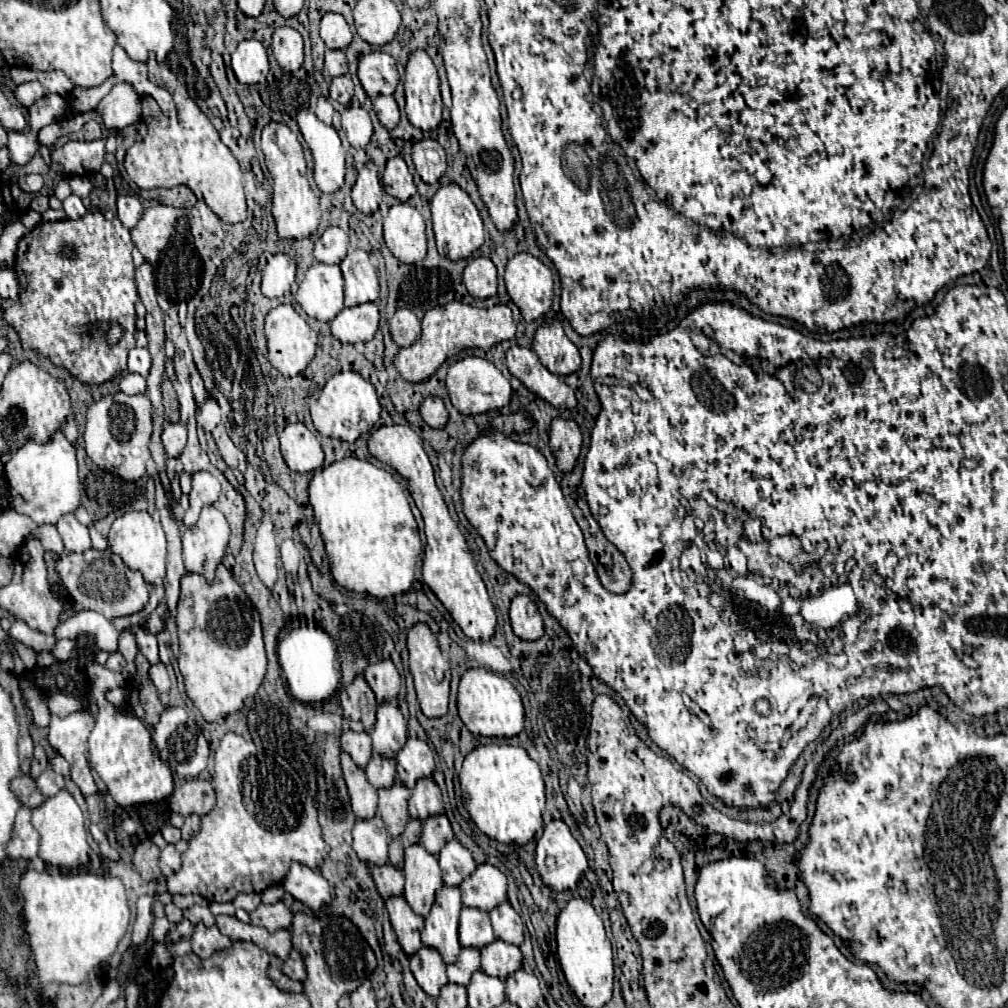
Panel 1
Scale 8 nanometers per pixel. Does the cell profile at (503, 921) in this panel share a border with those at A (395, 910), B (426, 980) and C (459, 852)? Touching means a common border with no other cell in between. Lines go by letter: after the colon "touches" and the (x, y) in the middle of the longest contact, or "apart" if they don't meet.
A: apart
B: apart
C: apart

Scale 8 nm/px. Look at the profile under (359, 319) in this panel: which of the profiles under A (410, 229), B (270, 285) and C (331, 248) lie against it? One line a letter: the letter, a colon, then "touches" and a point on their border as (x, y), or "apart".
A: apart
B: apart
C: apart

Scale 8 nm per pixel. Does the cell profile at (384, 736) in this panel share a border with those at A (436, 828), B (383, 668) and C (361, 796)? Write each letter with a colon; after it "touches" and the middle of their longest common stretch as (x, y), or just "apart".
A: apart
B: touches (387, 701)
C: apart

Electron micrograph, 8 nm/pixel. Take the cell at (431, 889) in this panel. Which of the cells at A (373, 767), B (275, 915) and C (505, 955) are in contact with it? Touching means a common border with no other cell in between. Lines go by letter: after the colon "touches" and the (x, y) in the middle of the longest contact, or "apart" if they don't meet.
A: apart
B: apart
C: apart

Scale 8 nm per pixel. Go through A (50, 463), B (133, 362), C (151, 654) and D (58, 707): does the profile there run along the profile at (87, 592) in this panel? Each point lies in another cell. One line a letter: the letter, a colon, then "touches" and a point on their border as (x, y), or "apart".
A: apart
B: apart
C: apart
D: apart

